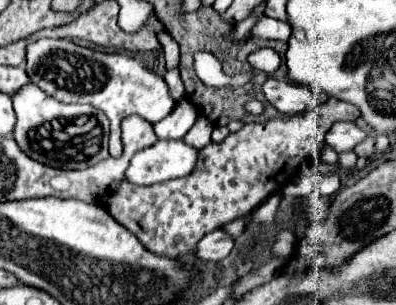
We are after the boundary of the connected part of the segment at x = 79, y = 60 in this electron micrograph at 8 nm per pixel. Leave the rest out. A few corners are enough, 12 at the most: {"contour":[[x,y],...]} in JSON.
{"contour":[[39,38],[23,68],[59,102],[89,102],[119,124],[175,108],[167,82],[137,54]]}

